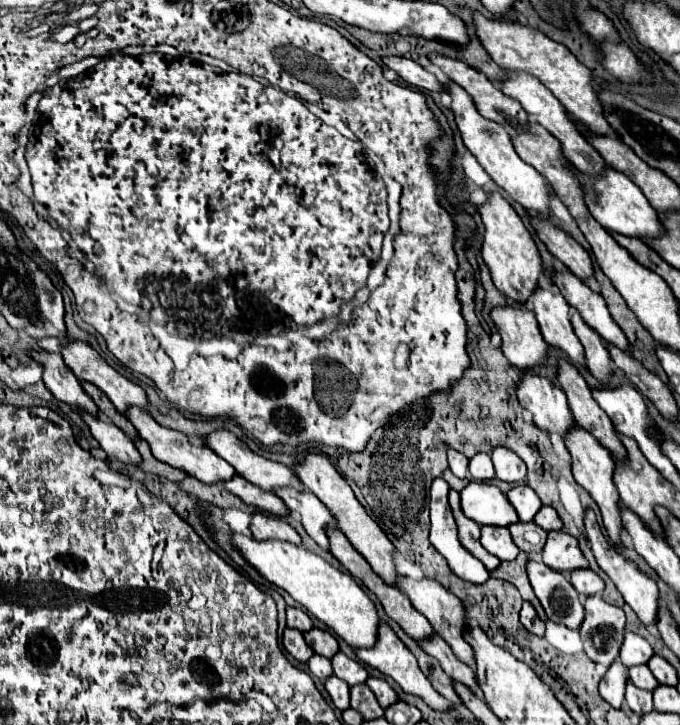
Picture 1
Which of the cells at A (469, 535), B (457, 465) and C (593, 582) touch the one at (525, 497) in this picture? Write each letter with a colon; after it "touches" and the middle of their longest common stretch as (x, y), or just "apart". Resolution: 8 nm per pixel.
A: apart
B: apart
C: apart

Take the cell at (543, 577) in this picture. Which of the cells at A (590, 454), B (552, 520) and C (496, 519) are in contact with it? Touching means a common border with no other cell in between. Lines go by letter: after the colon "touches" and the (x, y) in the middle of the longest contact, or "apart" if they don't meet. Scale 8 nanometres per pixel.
A: apart
B: apart
C: apart

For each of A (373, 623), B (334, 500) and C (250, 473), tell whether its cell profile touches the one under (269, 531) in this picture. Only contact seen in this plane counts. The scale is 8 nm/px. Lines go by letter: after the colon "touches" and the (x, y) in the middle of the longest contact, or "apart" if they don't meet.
A: touches (277, 539)
B: apart
C: apart

